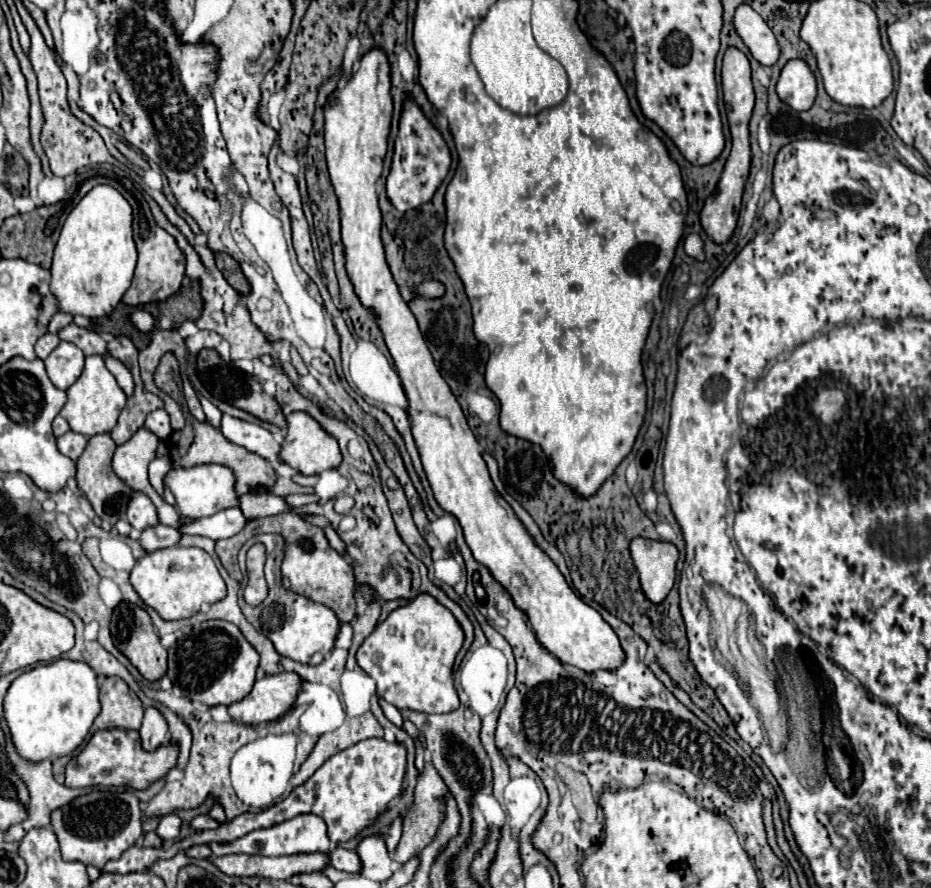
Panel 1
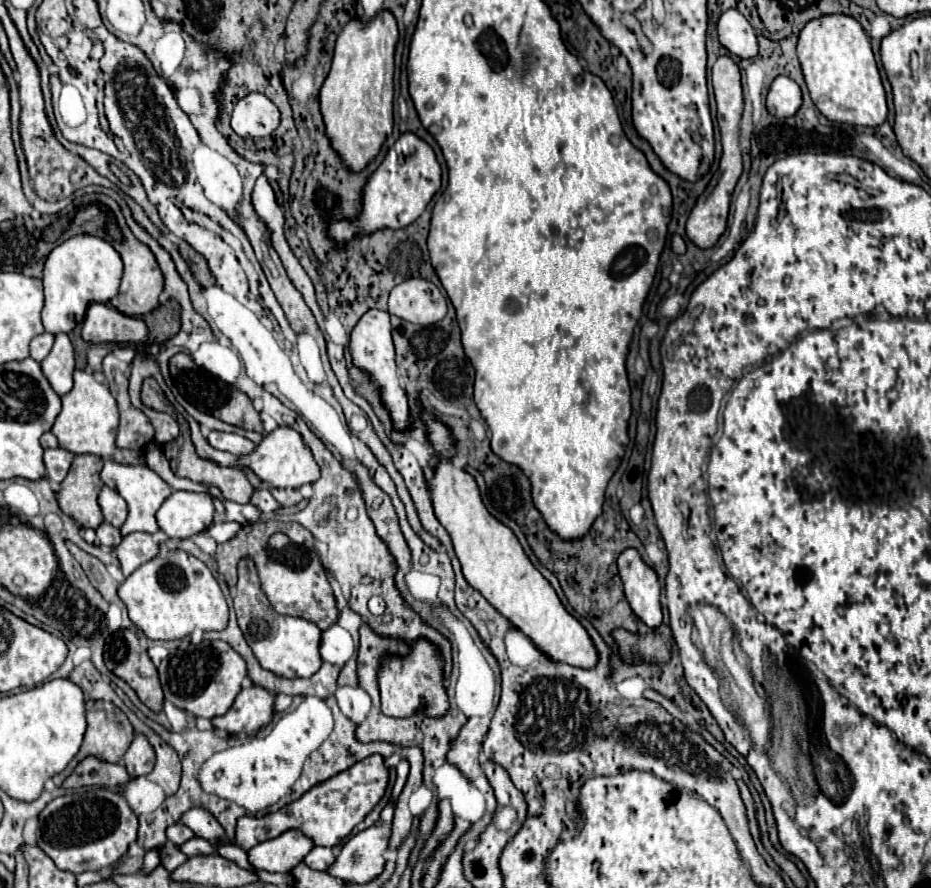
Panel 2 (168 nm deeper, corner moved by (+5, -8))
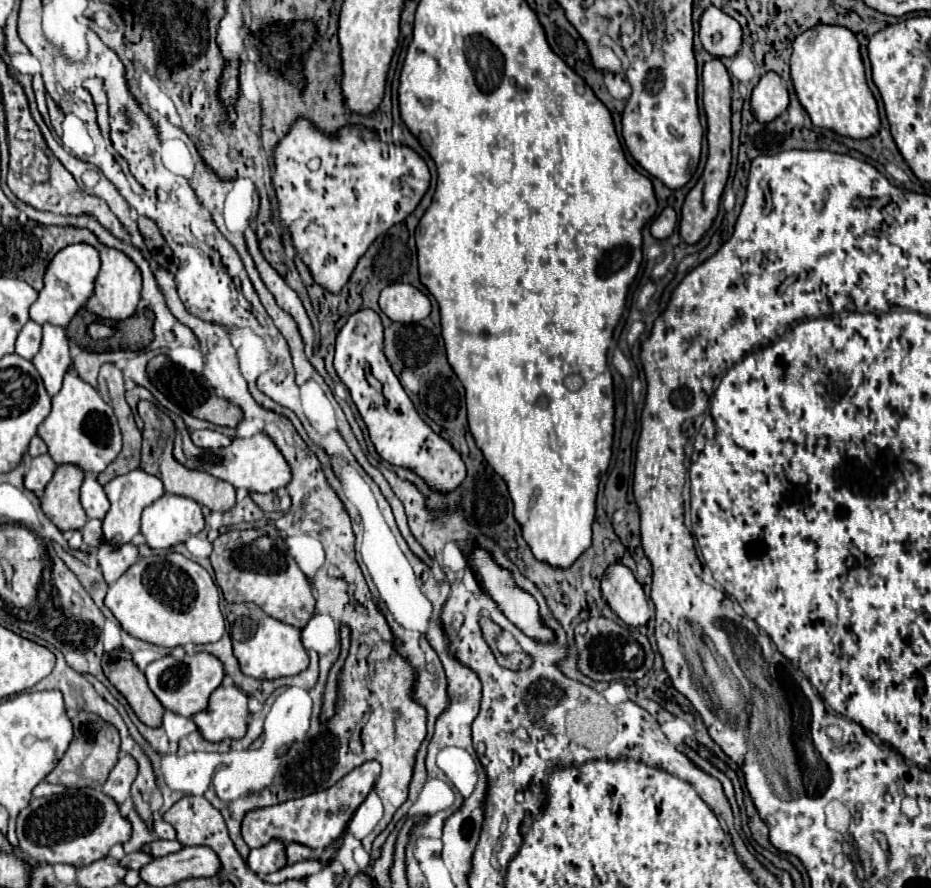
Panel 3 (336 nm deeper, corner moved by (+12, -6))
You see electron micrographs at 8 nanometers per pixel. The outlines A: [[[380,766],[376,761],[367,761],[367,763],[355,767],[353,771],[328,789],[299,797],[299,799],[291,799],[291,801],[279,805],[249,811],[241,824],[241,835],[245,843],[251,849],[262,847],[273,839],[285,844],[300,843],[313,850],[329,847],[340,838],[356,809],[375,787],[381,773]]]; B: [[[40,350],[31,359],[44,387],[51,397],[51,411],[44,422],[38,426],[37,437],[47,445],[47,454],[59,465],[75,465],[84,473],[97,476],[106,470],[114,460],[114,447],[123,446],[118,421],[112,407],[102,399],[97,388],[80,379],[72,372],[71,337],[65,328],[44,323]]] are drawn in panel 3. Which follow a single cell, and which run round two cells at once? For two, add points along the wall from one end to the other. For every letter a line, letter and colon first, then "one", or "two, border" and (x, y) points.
A: one
B: two, border (71, 370), (63, 377), (61, 386), (51, 397)

